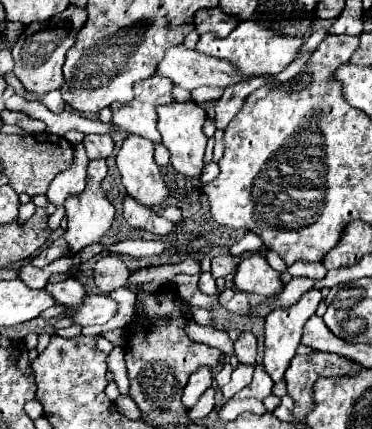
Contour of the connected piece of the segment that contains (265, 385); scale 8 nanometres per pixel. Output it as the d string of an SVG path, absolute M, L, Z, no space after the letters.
M254 365L256 371L254 371L254 379L248 387L240 389L234 399L246 399L246 397L254 397L258 401L262 401L264 397L268 397L272 393L272 379L270 375L266 375L266 371L262 371L262 365Z

